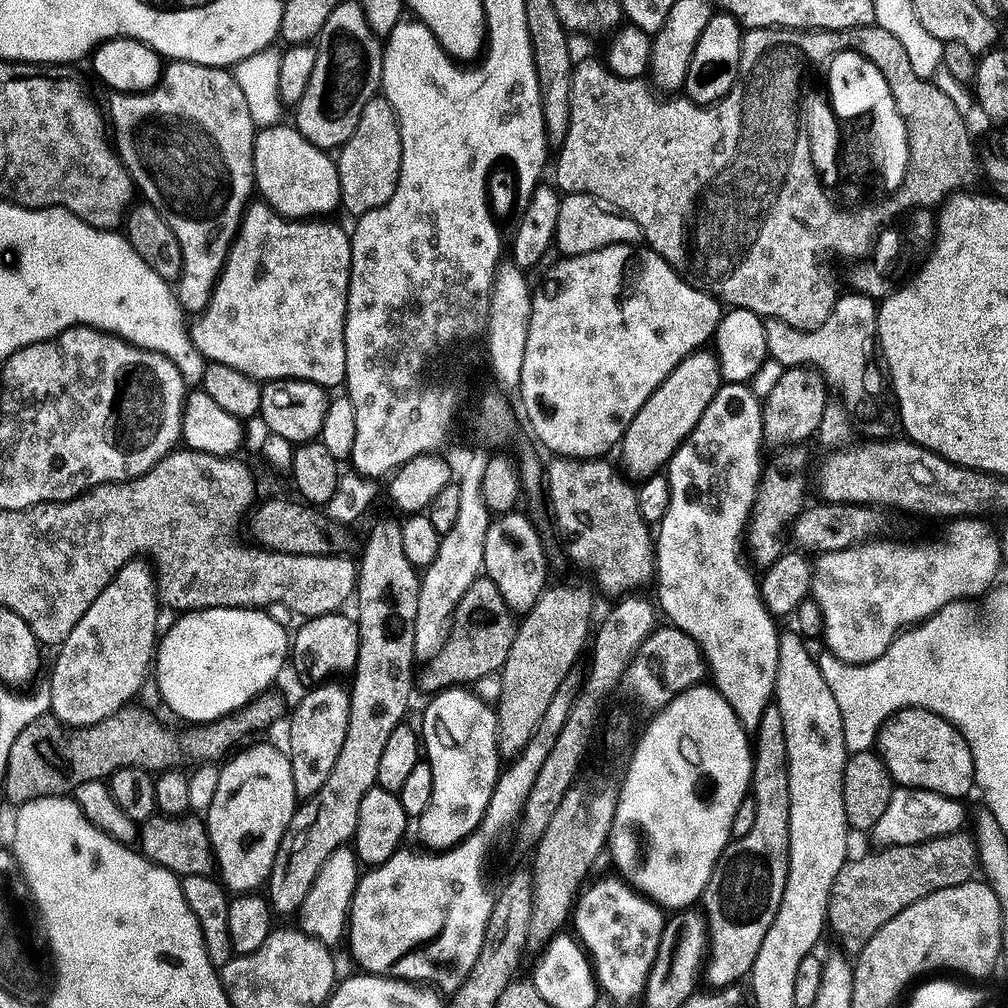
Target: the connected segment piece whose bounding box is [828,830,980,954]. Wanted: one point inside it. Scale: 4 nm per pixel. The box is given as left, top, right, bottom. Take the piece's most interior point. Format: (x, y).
(870, 892)

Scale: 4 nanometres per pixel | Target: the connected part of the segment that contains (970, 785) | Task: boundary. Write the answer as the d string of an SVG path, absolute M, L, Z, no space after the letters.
M923 708L897 712L880 729L878 753L901 788L917 788L961 802L976 788L974 758L966 738L950 722Z

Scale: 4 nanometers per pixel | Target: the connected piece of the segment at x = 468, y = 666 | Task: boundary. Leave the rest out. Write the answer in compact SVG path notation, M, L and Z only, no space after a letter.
M481 576L459 602L444 645L419 673L418 686L428 696L446 689L474 686L480 680L503 671L513 649L518 622L492 579Z

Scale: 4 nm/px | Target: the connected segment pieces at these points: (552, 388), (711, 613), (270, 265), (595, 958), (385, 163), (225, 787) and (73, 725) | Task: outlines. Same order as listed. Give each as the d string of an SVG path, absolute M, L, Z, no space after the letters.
M609 243L594 254L569 256L561 259L561 264L548 276L548 281L533 295L533 317L530 318L529 338L526 343L526 360L523 363L521 386L518 398L524 403L524 412L532 423L532 432L557 457L578 460L598 460L607 457L612 447L624 439L624 431L631 426L638 410L650 402L654 390L678 370L678 366L688 356L707 349L716 339L716 331L726 315L725 305L715 296L683 280L679 274L657 252L647 246L635 244Z
M725 383L721 387L720 393L710 402L706 414L702 414L702 422L690 434L690 438L674 454L672 461L668 463L666 469L666 479L668 489L670 490L670 502L668 507L663 509L664 517L658 525L658 531L655 533L655 575L654 585L656 584L656 596L658 608L661 613L668 615L667 623L671 627L682 630L698 642L698 646L704 651L704 659L708 661L708 671L710 673L711 683L716 691L726 698L730 710L738 718L738 722L743 726L745 732L754 734L758 726L762 726L762 714L773 707L774 697L776 694L776 683L778 682L778 658L780 657L780 638L781 629L776 629L778 624L777 617L771 616L764 600L760 596L760 580L757 573L750 567L746 559L746 533L749 531L749 525L752 518L752 507L756 501L756 495L760 489L760 480L764 477L766 467L766 445L764 442L764 406L761 397L752 393L751 387L747 384L729 384Z
M264 202L245 211L240 234L206 311L191 321L196 349L205 361L242 370L252 380L305 380L329 390L343 385L346 374L346 314L352 273L352 238L336 224L285 219Z
M612 876L597 884L589 883L579 893L570 920L576 923L574 936L591 960L599 991L616 1004L628 1004L643 997L658 958L666 912L647 896L641 896L627 880Z
M383 98L370 101L362 118L358 118L358 130L339 149L335 161L341 176L341 205L352 218L370 214L394 198L402 174L402 130L394 106Z
M260 744L257 748L238 752L220 768L218 790L213 805L206 813L206 825L220 883L232 894L256 894L272 877L274 862L282 846L282 838L298 807L298 797L294 770L288 761L287 751L280 749L279 752L272 744Z
M137 558L130 561L130 563L112 579L110 586L106 586L106 590L102 590L102 594L98 594L98 602L94 602L94 606L90 606L90 610L86 610L86 618L82 618L82 622L78 622L78 626L74 626L74 631L70 633L70 638L66 638L66 642L59 645L57 652L60 653L57 654L56 665L52 668L52 696L50 695L50 712L59 724L63 724L65 729L68 730L96 726L98 722L104 722L106 718L123 712L125 708L129 707L129 705L135 701L132 699L143 690L144 683L146 683L147 680L149 683L150 673L154 668L158 637L162 632L162 627L160 628L160 612L162 613L162 605L156 590L156 573L153 565L144 558Z

